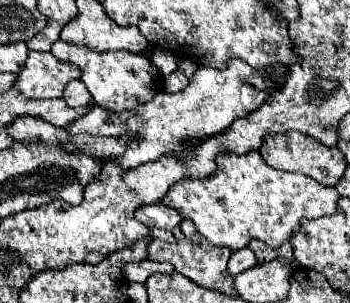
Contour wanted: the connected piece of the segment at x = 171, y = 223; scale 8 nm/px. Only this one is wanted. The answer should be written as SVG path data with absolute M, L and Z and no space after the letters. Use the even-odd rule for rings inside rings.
M149 203L143 205L135 211L135 217L145 223L149 229L159 227L159 229L173 229L181 223L179 211L171 211L171 207L163 207L163 203Z

